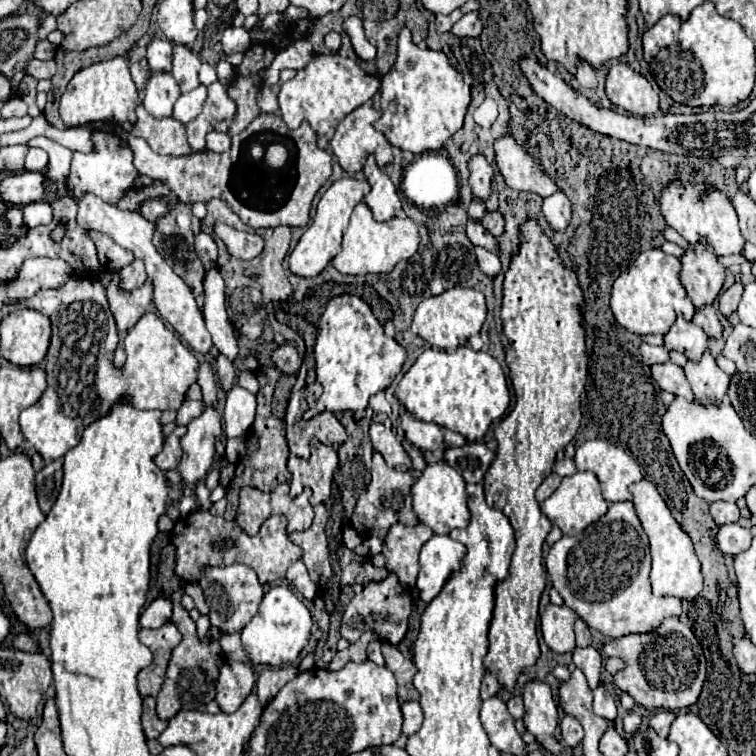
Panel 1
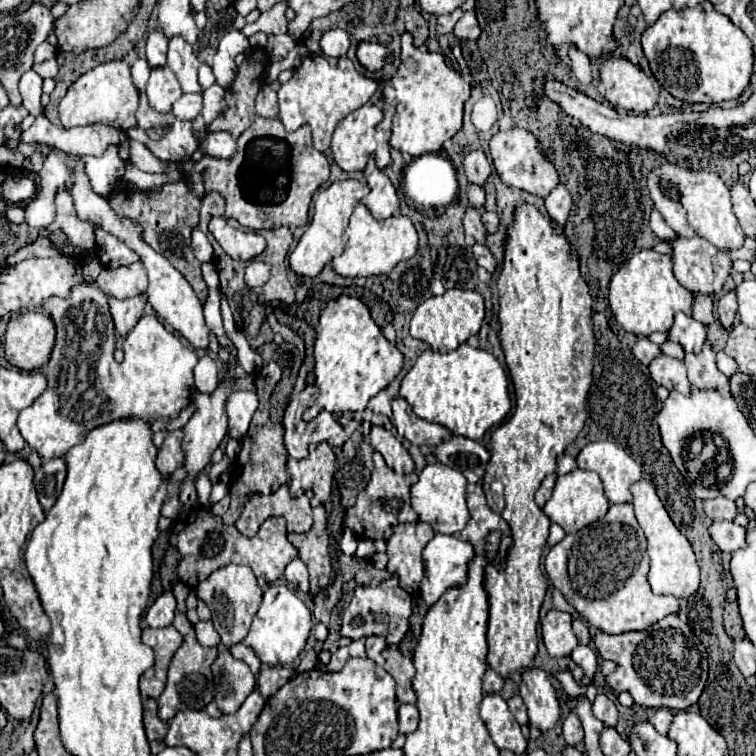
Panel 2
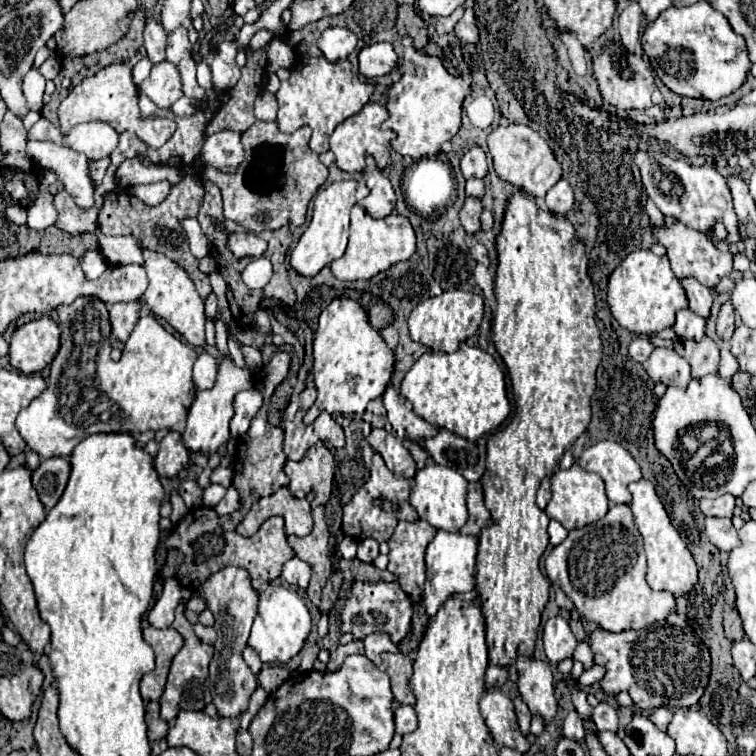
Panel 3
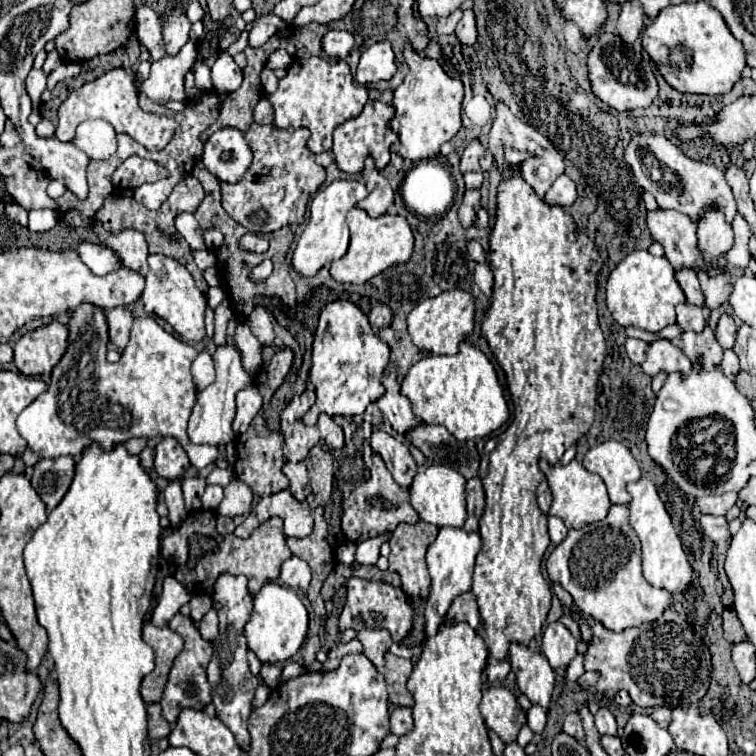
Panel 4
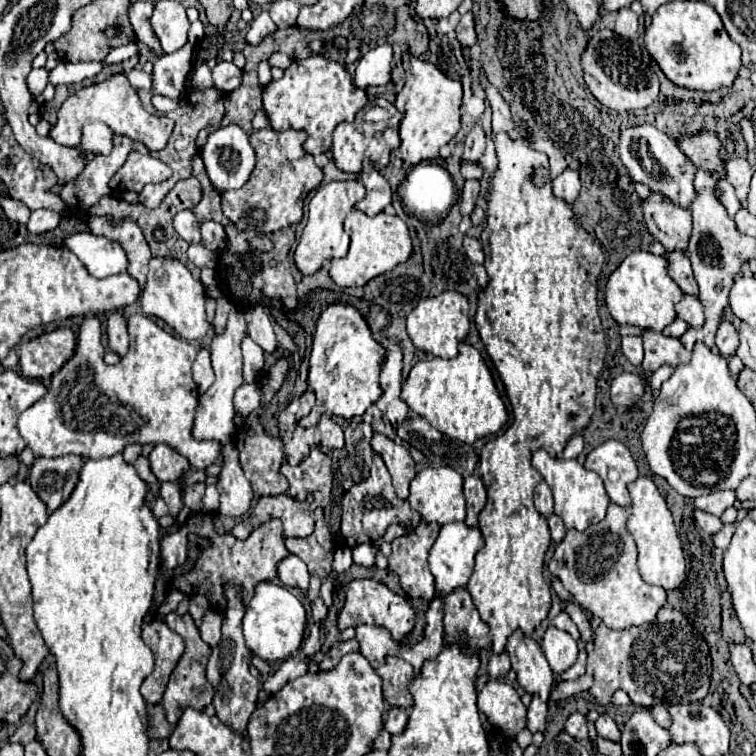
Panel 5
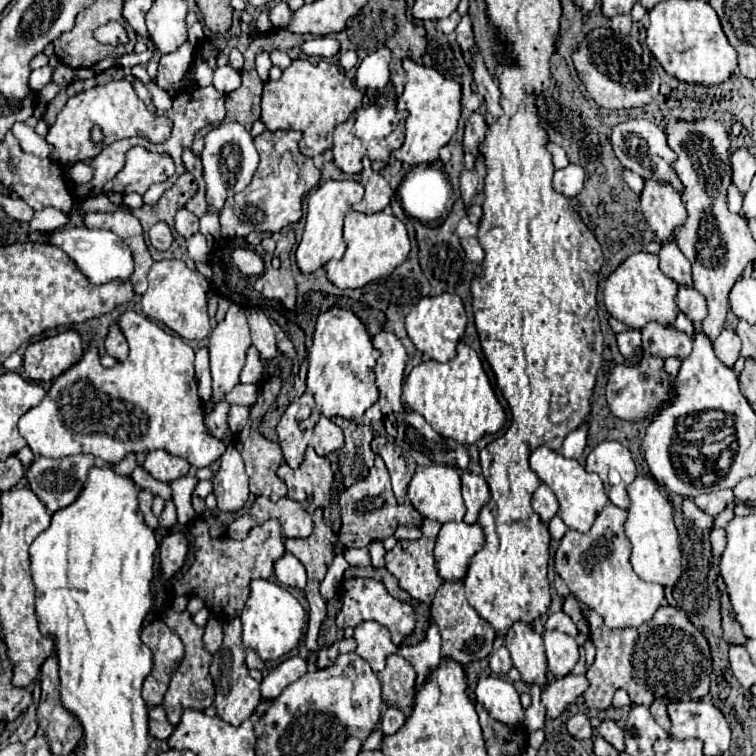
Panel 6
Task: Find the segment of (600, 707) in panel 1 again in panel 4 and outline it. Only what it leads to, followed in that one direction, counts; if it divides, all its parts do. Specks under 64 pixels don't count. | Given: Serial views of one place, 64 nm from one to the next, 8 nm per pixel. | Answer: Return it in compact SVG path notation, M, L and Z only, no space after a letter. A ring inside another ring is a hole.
M606 708L598 710L598 714L596 714L596 728L598 728L600 734L616 736L616 720L614 720L614 716Z

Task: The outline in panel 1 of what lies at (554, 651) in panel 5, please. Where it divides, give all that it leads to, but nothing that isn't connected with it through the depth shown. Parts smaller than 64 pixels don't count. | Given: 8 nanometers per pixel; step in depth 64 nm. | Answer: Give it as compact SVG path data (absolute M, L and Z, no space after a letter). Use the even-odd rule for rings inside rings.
M550 604L542 614L542 636L546 646L556 654L566 654L576 648L574 644L574 612L568 606Z

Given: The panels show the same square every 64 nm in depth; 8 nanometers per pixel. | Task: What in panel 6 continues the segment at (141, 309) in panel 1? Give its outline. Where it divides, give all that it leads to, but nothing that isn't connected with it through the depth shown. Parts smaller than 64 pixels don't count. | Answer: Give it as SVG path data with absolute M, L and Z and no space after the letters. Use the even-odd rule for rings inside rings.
M110 326L110 332L108 332L108 338L104 342L106 346L106 354L116 358L118 362L124 362L126 356L128 356L128 344L126 344L126 338L122 336L122 332L118 330L118 326Z

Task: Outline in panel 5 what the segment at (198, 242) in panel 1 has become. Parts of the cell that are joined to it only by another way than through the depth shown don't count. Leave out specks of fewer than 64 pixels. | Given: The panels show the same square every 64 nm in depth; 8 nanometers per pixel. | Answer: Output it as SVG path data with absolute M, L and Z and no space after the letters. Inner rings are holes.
M182 210L174 216L174 228L186 242L198 242L200 240L200 222L190 210Z

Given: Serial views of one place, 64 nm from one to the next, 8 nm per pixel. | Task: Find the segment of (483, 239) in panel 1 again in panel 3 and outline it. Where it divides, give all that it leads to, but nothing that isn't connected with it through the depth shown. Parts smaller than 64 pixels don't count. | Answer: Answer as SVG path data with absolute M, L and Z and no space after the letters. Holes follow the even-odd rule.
M468 196L464 206L462 206L462 210L460 210L460 222L462 222L462 226L464 226L464 230L468 234L480 230L480 212L482 212L480 198Z

